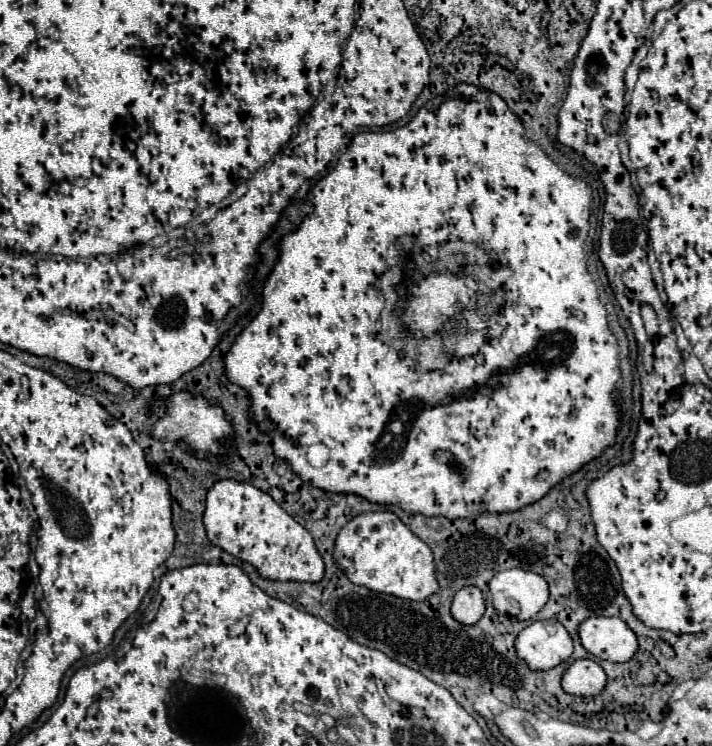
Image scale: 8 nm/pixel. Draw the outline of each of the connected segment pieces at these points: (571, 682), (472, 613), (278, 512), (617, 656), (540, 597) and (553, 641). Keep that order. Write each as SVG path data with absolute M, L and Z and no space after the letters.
M576 660L562 678L562 688L574 696L596 696L606 686L606 672L594 660Z
M478 586L460 588L452 600L452 614L462 624L478 622L484 610L486 610L486 604L484 604L484 596Z
M236 480L216 482L206 498L204 526L208 540L214 546L256 566L262 578L320 582L324 576L324 560L316 550L310 532L266 492L254 488L252 484Z
M594 616L584 620L578 632L582 646L608 662L628 662L638 650L638 638L622 618Z
M510 568L490 580L492 604L500 614L518 620L534 618L548 600L548 582L534 572Z
M536 620L518 634L516 650L532 670L550 670L572 656L574 644L560 622Z

